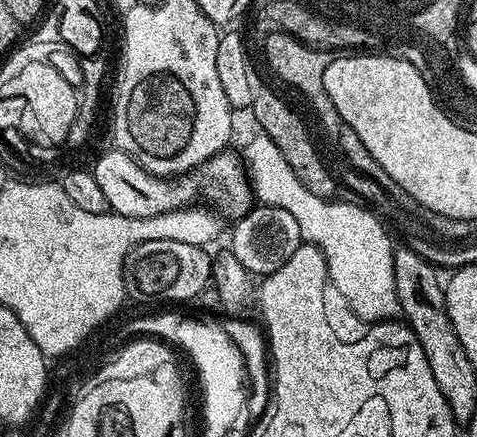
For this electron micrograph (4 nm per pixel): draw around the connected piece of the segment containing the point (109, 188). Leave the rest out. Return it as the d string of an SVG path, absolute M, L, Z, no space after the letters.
M110 147L108 151L92 165L92 172L100 191L104 191L107 206L113 212L125 217L151 217L180 209L191 204L199 193L207 206L213 207L223 218L239 219L245 216L255 204L254 186L250 183L248 166L241 156L231 151L217 153L199 165L192 175L164 178L144 171L127 153Z

